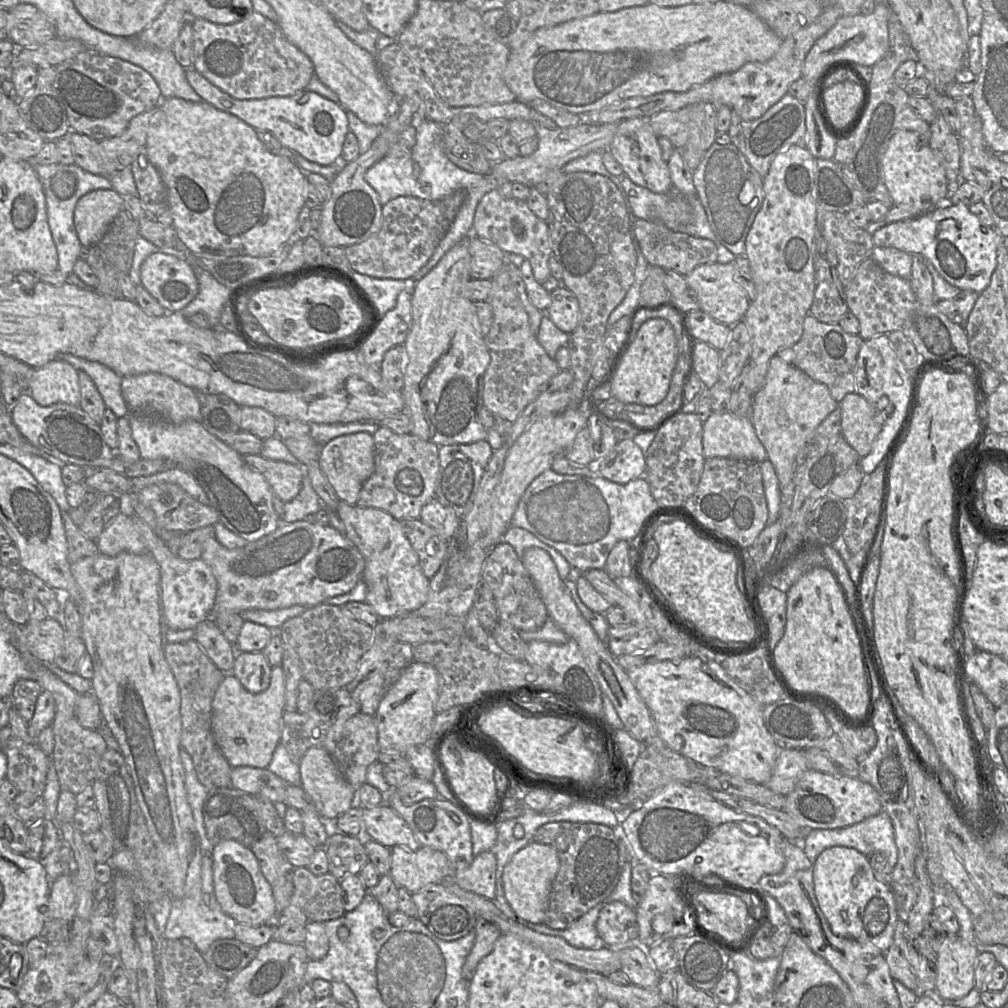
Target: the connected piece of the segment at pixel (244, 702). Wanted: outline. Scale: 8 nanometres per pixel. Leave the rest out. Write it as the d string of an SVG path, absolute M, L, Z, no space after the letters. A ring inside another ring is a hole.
M281 666L272 667L269 687L261 693L247 691L232 674L226 674L212 701L211 730L221 753L232 767L267 768L280 744L285 712L285 678Z

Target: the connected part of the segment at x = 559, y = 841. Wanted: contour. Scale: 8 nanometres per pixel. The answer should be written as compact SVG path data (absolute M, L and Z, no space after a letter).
M558 821L537 829L534 842L553 846L559 856L559 869L552 883L543 923L553 929L566 929L596 905L604 903L616 888L626 863L625 846L611 827L597 823Z

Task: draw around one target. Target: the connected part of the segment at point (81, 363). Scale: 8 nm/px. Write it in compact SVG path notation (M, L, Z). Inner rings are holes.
M69 353L59 354L57 360L71 364L78 372L86 373L95 384L106 408L111 410L118 418L129 415L122 391L122 377L101 363L85 360Z

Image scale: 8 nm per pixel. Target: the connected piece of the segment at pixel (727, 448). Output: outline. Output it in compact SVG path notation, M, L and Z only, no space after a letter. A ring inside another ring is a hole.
M712 412L703 422L702 444L706 459L725 457L759 463L768 460L766 450L758 439L749 416L739 416L731 412Z

